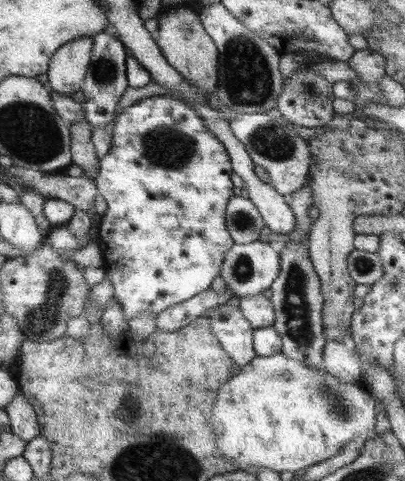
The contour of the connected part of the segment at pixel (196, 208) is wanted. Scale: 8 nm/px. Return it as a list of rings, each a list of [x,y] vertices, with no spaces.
[[[152,96],[135,104],[125,107],[122,112],[115,115],[114,130],[112,130],[112,145],[108,153],[100,159],[100,168],[96,176],[95,185],[100,194],[106,200],[107,210],[100,216],[100,220],[95,230],[96,242],[103,255],[103,268],[105,269],[106,280],[115,290],[115,301],[121,306],[126,322],[138,318],[143,314],[158,316],[162,311],[172,305],[184,303],[188,299],[207,291],[211,288],[216,277],[221,273],[220,267],[224,261],[226,252],[233,246],[234,240],[228,232],[226,225],[226,207],[230,198],[234,196],[234,185],[230,179],[233,171],[230,155],[226,151],[222,141],[216,137],[215,133],[208,131],[200,115],[196,113],[190,105],[170,96]]]

